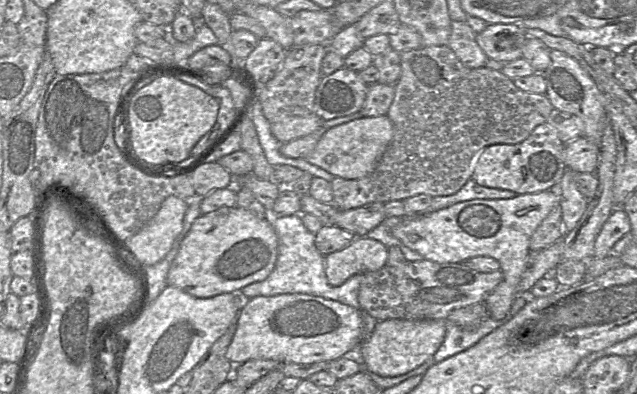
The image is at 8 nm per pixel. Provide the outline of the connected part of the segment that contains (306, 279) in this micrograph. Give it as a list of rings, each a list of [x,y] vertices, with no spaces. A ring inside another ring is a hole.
[[[301,214],[271,218],[270,223],[278,240],[278,256],[275,267],[265,280],[249,284],[241,289],[239,293],[244,300],[258,296],[309,294],[360,309],[358,292],[364,274],[353,275],[340,286],[330,285],[325,274],[324,256],[317,250],[315,235],[305,227]]]

